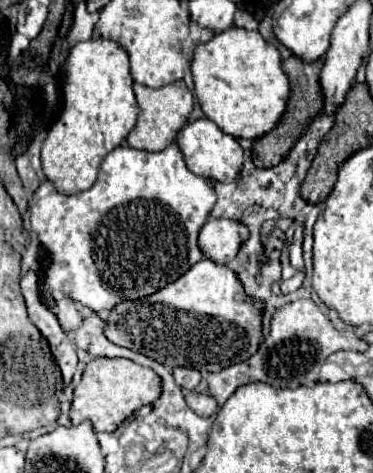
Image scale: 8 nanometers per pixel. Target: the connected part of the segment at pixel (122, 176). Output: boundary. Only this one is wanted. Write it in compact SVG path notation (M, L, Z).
M125 143L115 147L103 159L95 185L81 193L63 195L51 181L43 181L33 193L31 227L51 259L43 283L53 287L51 294L55 305L51 310L62 329L68 332L79 327L72 324L74 302L85 303L97 313L111 311L121 301L135 301L153 295L201 261L203 253L197 245L197 235L209 219L215 201L217 195L213 193L211 181L187 169L177 143L171 143L167 149L157 153L139 151Z

